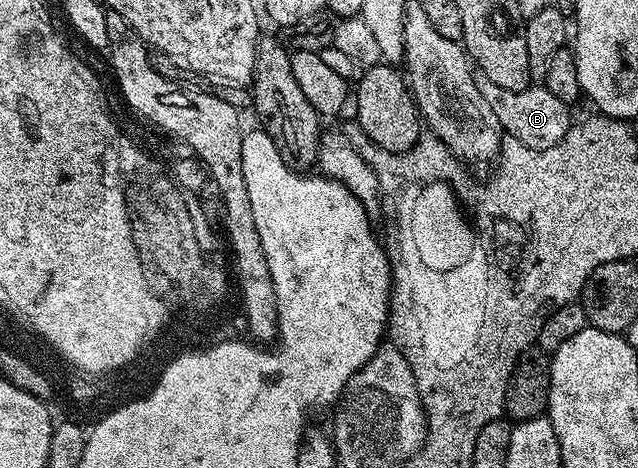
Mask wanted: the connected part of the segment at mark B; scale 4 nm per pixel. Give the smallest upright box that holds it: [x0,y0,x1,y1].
[476,73,574,148]

